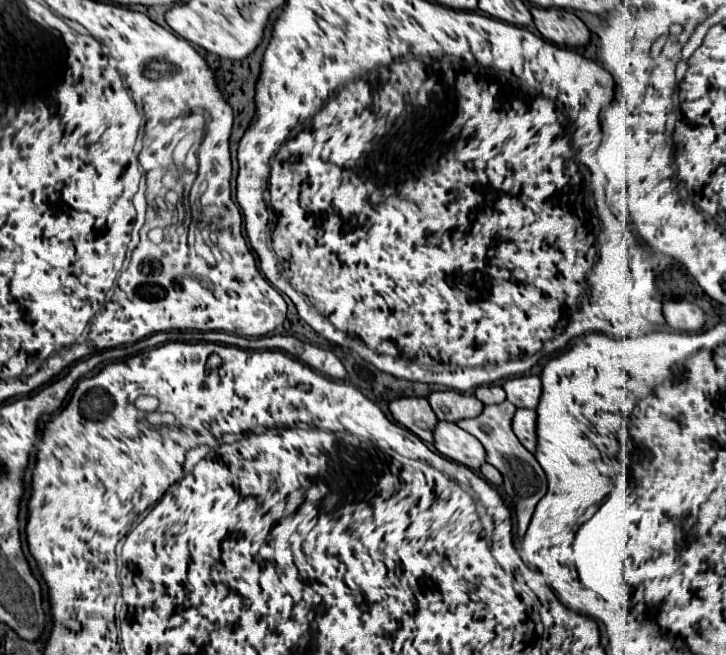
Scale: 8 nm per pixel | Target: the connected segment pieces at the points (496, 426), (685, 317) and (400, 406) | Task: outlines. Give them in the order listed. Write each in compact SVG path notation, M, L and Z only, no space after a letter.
M505 400L505 402L495 404L495 406L485 406L483 412L477 418L459 420L455 424L459 428L463 428L465 432L473 434L483 444L485 460L503 474L505 492L515 492L515 496L517 496L517 504L515 504L517 532L519 532L519 536L525 536L529 520L531 520L531 516L535 512L535 506L547 492L547 480L545 480L545 472L539 466L539 462L535 460L535 456L529 454L529 450L523 448L523 444L517 440L517 436L511 430L511 418L513 418L515 410L517 408L511 402Z
M665 302L663 316L673 330L683 332L697 332L705 324L703 310L691 302Z
M403 396L389 402L391 416L397 424L411 430L421 438L425 444L433 442L433 428L437 424L437 418L427 402L427 398L419 396Z

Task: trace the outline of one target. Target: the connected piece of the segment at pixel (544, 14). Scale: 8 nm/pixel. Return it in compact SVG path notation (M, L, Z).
M529 6L533 14L533 22L541 36L557 46L577 48L589 42L587 26L571 12L571 10L557 10L557 8L539 8Z

